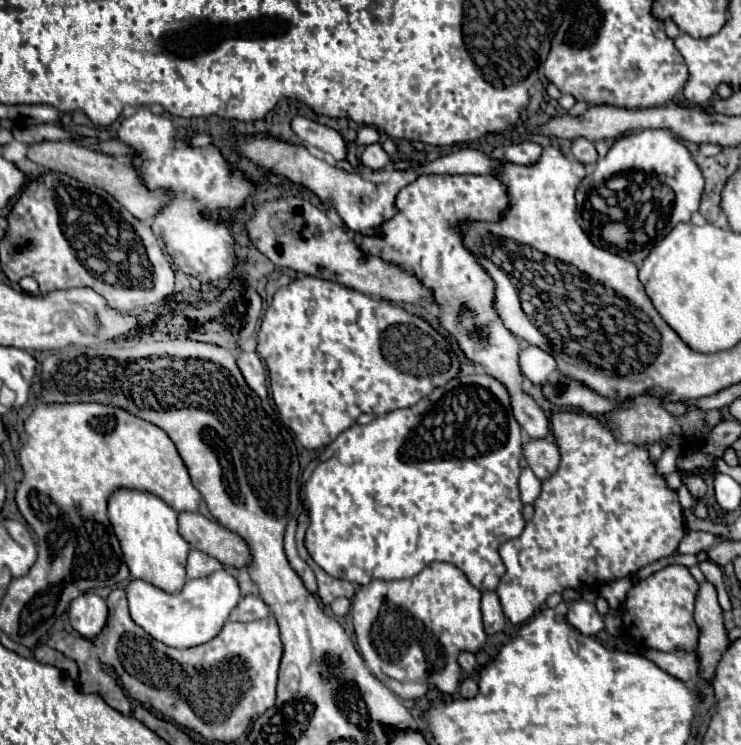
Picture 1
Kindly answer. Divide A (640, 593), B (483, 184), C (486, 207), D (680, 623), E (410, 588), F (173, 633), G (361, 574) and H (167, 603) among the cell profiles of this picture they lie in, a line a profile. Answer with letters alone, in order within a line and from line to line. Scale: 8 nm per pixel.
A D
B C
E
F H
G

